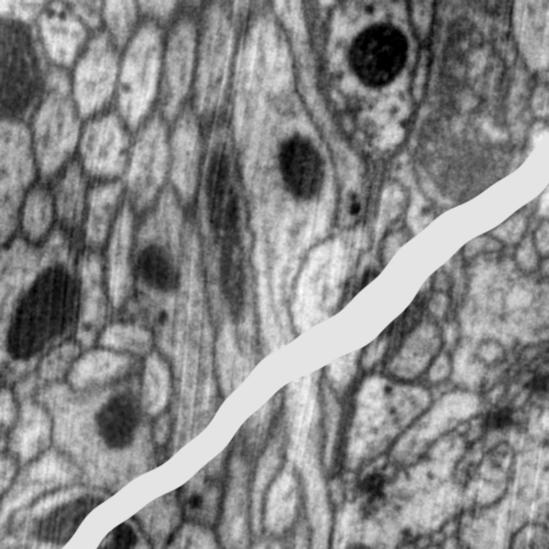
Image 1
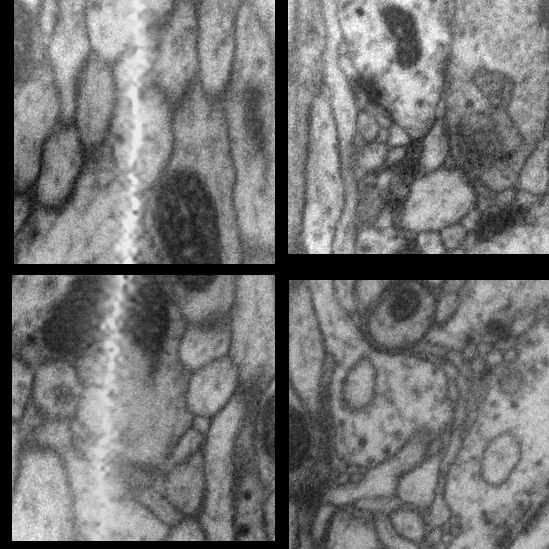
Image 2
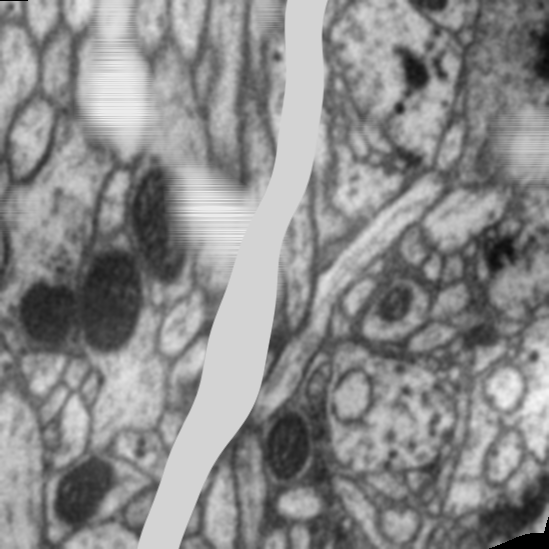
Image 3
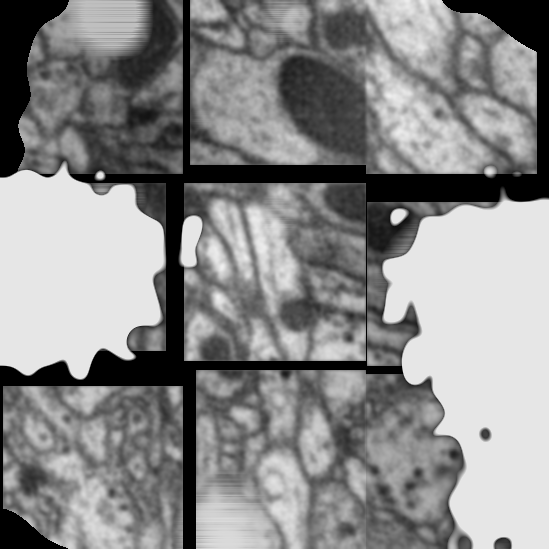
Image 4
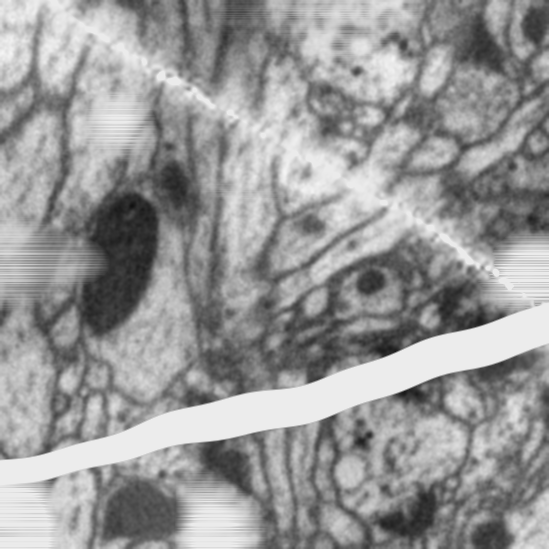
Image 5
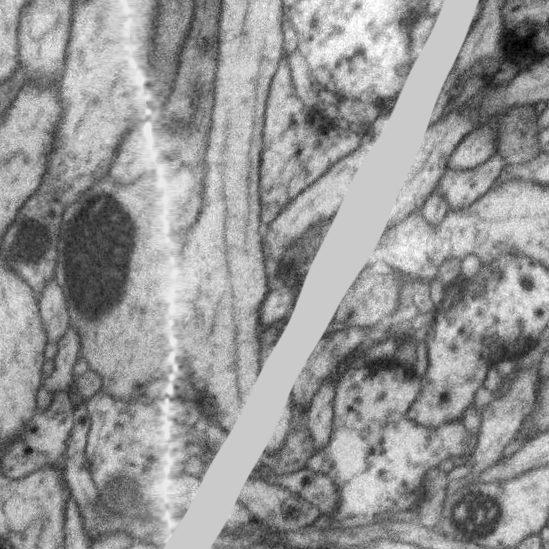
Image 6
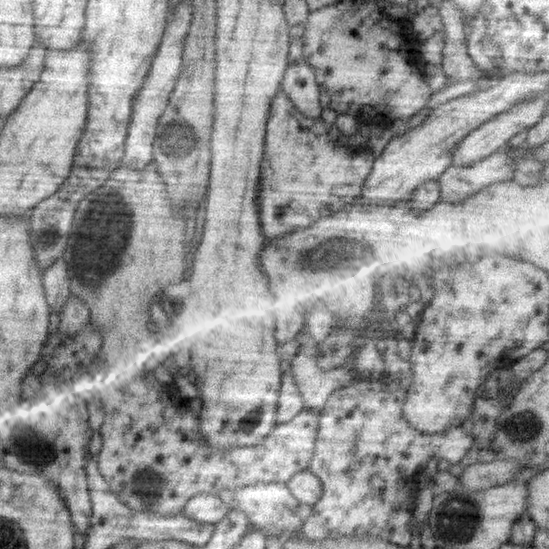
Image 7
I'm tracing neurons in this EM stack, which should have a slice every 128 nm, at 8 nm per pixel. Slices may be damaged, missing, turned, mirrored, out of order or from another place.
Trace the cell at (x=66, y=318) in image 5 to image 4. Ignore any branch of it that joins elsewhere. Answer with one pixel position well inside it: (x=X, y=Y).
(x=295, y=21)

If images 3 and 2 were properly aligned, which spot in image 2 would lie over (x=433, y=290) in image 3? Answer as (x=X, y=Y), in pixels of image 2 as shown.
(x=436, y=285)

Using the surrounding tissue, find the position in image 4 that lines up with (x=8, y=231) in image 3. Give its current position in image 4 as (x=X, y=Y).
(x=396, y=48)

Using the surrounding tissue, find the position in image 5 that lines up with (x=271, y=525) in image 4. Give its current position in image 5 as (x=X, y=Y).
(x=497, y=179)

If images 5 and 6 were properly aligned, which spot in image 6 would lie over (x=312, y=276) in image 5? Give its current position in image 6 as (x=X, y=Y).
(x=290, y=269)

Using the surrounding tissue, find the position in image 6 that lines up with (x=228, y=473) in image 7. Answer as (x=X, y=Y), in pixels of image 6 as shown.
(x=204, y=457)

